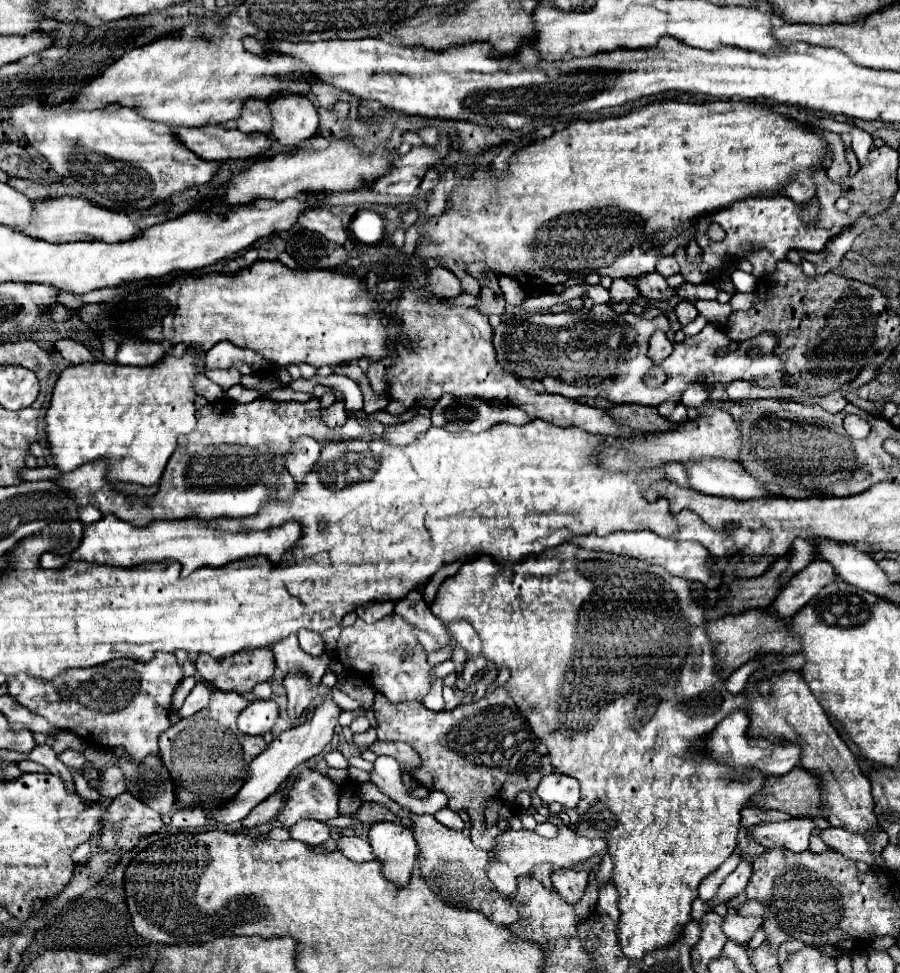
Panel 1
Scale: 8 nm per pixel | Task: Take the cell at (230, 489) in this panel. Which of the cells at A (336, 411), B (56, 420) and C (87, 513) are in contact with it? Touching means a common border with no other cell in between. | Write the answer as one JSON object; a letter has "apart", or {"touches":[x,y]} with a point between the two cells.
{"A":{"touches":[327,424]},"B":{"touches":[94,461]},"C":{"touches":[94,506]}}

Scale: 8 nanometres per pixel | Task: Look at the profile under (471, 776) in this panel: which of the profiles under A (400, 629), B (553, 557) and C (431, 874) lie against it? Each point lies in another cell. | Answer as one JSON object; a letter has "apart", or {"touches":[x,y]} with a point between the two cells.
{"A":{"touches":[400,701]},"B":{"touches":[530,727]},"C":{"touches":[475,846]}}

